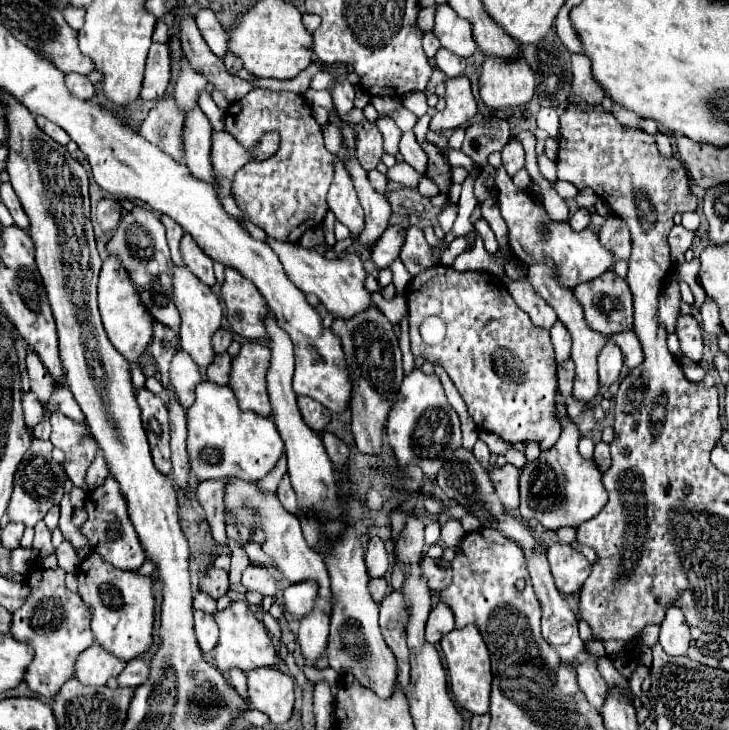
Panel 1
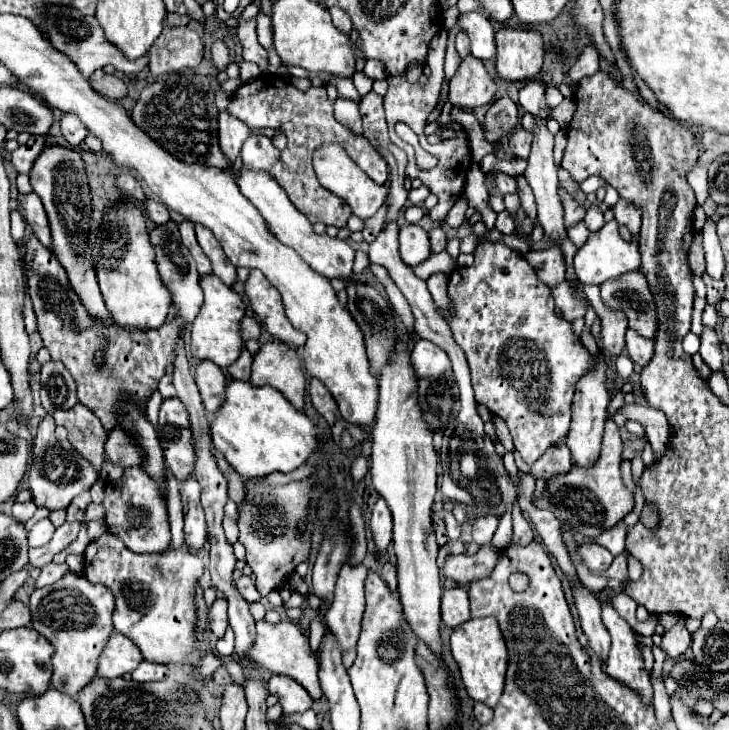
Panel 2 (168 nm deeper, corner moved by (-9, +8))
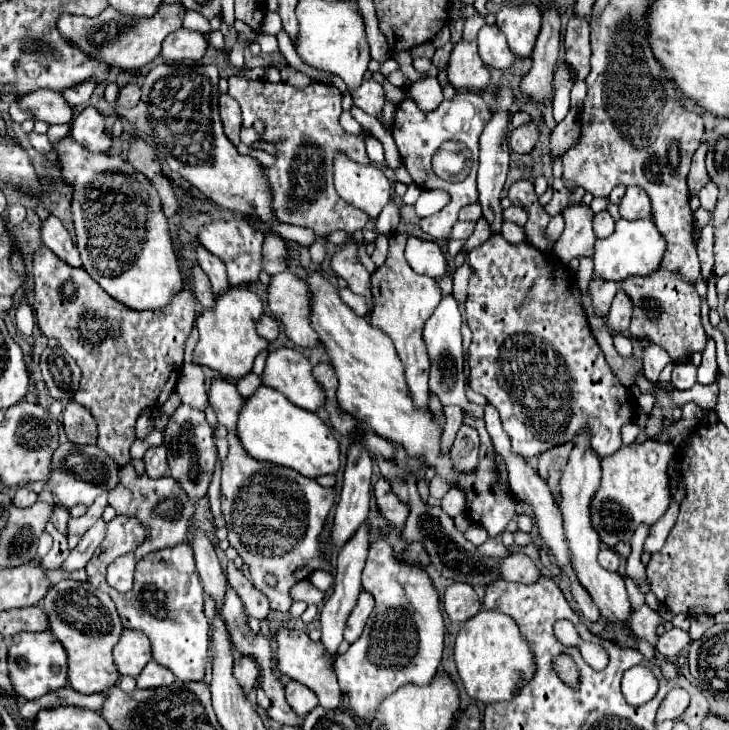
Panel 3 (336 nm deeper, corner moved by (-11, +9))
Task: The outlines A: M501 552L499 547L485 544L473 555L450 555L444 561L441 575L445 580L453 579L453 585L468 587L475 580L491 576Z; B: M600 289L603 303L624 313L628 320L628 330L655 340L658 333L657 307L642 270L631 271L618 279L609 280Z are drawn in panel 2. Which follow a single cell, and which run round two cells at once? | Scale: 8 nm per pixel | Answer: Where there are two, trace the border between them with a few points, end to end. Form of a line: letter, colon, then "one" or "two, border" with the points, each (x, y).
A: one
B: one

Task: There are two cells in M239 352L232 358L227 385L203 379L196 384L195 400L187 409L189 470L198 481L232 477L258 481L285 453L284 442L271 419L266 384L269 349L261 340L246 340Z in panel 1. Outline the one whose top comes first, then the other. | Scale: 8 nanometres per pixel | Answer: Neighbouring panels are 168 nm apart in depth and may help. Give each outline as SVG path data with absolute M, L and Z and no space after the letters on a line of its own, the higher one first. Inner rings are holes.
M246 340L239 352L236 357L232 358L227 386L231 387L241 412L271 418L271 405L266 384L269 349L261 340Z
M203 379L196 384L195 400L188 407L187 454L190 474L198 481L232 477L263 479L285 453L284 442L271 418L241 412L230 386Z

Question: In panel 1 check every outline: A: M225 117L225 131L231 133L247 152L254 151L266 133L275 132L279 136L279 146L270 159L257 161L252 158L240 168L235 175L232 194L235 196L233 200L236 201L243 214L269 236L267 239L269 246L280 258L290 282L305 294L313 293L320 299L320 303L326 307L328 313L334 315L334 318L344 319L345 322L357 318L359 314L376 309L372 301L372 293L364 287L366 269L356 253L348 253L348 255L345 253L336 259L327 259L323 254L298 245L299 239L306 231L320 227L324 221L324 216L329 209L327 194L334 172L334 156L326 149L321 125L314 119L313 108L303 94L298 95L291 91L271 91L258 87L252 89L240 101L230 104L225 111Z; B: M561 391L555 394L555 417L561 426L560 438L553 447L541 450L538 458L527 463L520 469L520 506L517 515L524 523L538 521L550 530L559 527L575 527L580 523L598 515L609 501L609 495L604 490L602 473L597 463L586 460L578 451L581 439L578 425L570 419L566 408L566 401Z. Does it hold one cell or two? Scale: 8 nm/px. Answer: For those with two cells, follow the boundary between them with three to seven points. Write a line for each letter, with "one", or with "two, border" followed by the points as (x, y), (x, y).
A: two, border (268, 237), (283, 241), (297, 244)
B: one

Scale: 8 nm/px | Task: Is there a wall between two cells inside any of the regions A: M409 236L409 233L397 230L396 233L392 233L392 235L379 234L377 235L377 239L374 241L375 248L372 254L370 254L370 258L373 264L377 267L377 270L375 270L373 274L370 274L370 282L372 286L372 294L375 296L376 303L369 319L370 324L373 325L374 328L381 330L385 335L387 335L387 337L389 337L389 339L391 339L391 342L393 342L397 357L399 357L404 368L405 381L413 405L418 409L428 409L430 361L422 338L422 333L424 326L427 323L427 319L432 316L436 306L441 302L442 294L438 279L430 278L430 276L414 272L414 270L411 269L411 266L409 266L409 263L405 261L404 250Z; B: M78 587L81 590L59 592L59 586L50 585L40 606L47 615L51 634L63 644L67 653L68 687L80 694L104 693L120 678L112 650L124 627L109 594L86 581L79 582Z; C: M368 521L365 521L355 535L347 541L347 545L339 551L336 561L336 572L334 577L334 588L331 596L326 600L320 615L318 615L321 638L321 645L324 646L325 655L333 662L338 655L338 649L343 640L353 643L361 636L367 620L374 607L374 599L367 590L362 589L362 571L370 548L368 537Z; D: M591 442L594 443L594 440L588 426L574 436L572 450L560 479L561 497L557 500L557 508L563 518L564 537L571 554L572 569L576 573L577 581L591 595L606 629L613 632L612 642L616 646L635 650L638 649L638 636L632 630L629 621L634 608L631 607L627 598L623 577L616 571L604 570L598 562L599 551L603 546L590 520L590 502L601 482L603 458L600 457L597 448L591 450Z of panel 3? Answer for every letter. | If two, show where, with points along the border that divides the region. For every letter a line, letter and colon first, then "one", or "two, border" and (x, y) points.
A: two, border (390, 235), (388, 237), (387, 253), (379, 268)
B: one
C: two, border (362, 589), (358, 593), (356, 601), (346, 618), (343, 630), (344, 639)
D: one

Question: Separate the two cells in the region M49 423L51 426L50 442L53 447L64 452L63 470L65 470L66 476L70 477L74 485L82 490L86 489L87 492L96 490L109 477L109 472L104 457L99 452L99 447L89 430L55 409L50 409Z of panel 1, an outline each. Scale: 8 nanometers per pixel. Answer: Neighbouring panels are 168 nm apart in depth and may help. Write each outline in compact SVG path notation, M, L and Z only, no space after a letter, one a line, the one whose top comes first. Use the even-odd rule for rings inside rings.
M50 409L49 423L51 435L49 440L53 447L64 452L63 470L76 487L85 490L85 474L89 465L99 452L96 441L85 426L75 423L60 411Z
M97 452L92 464L89 465L85 474L85 488L87 492L92 492L104 483L109 477L108 467L101 452Z

